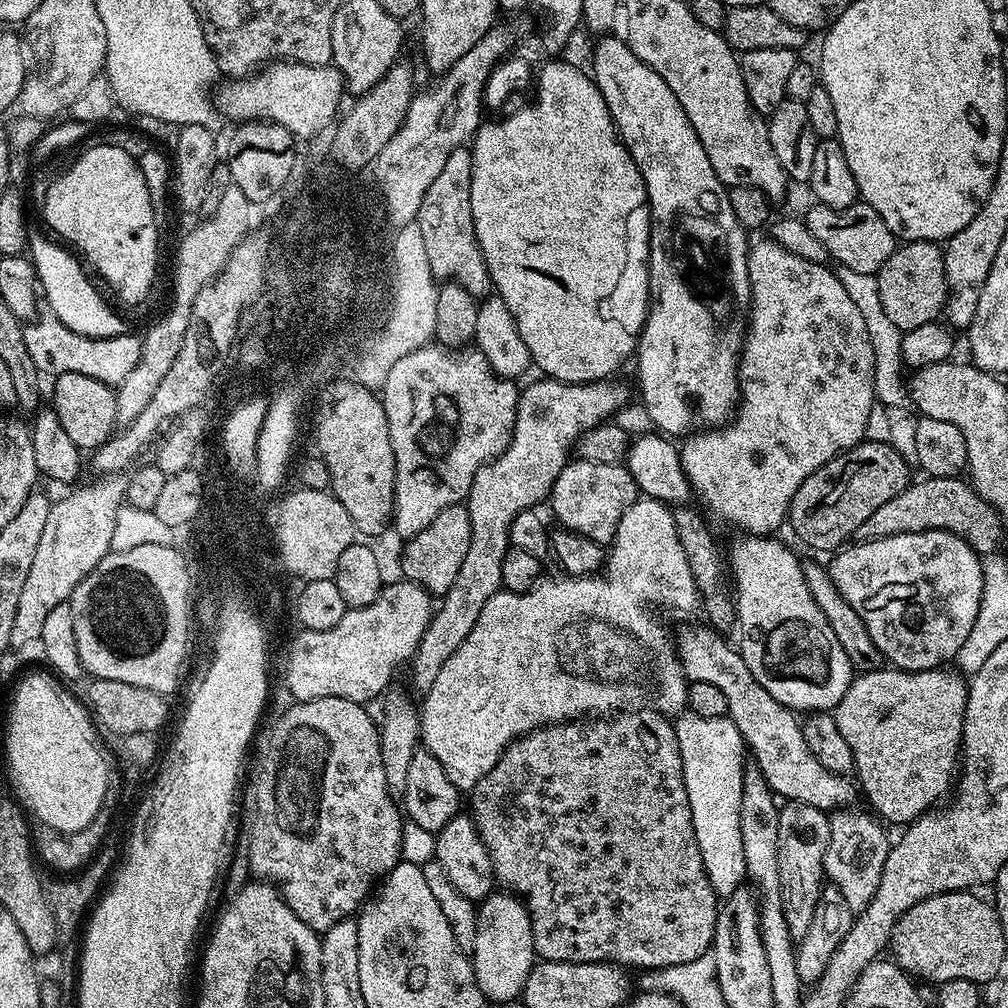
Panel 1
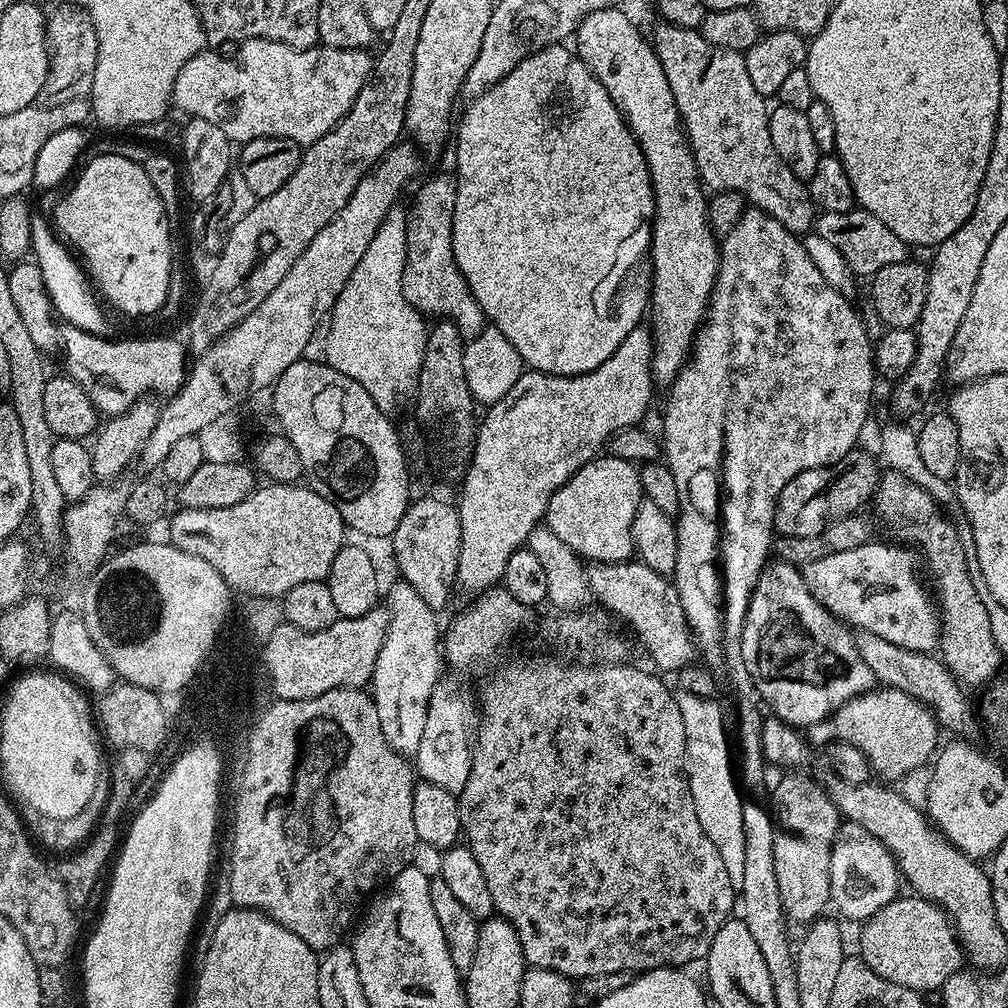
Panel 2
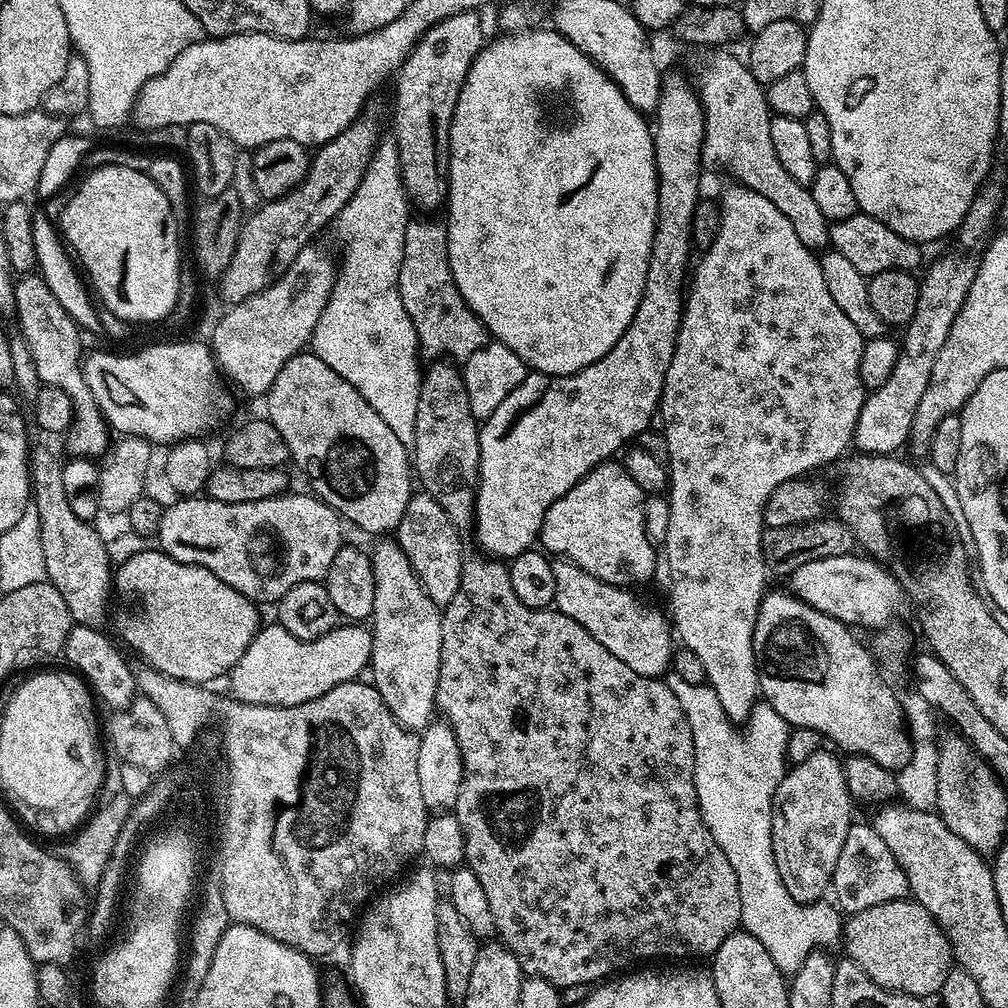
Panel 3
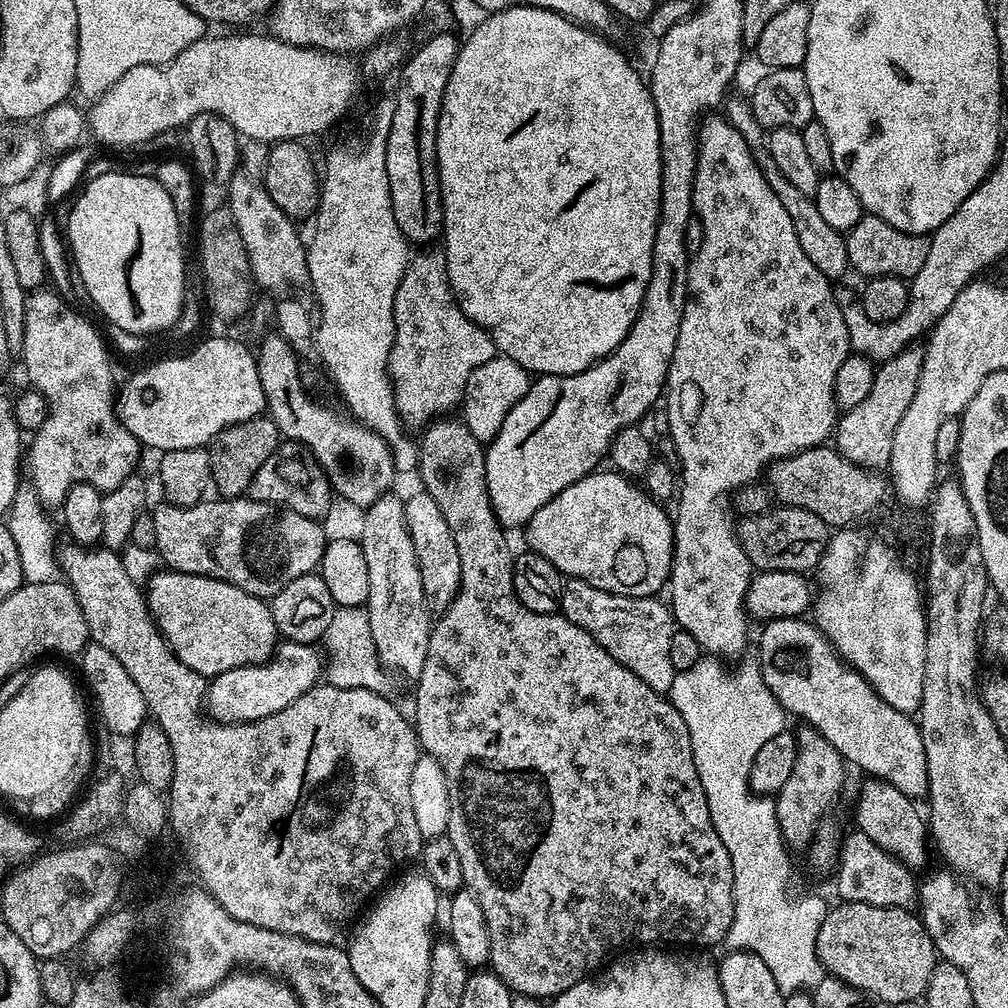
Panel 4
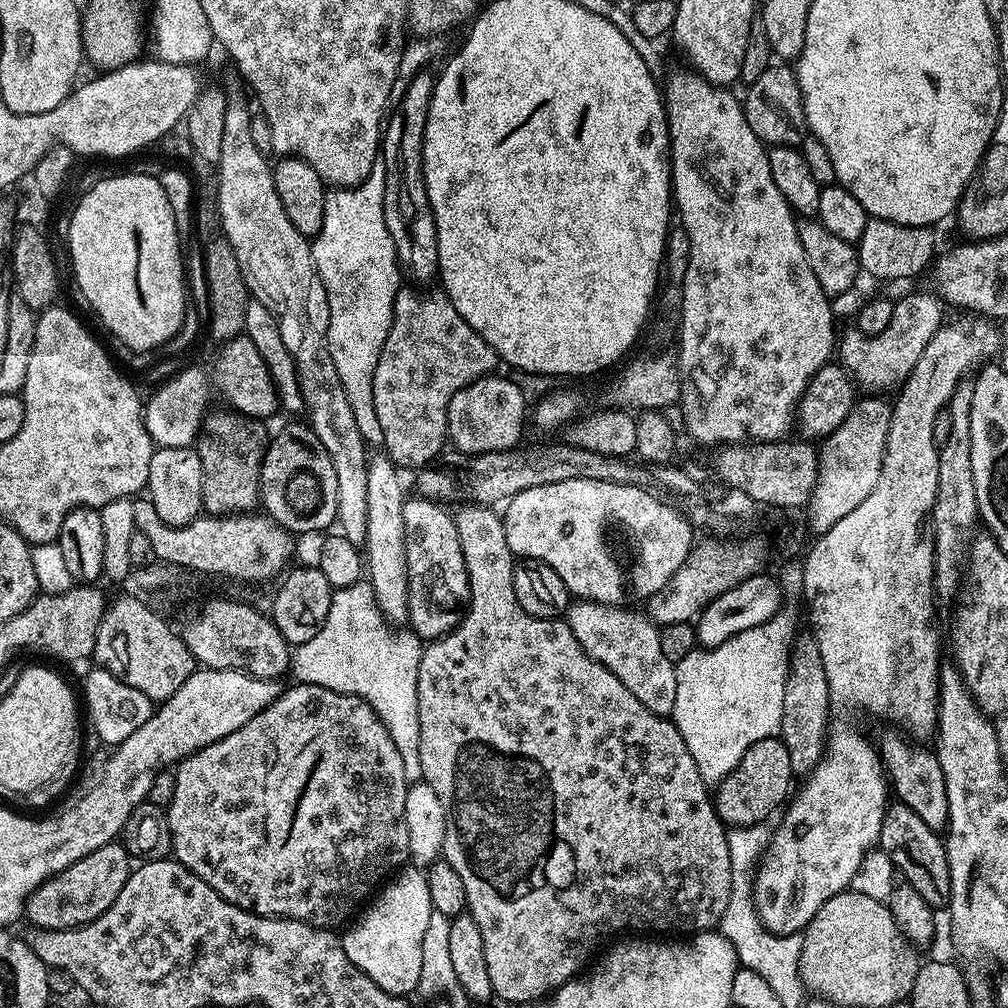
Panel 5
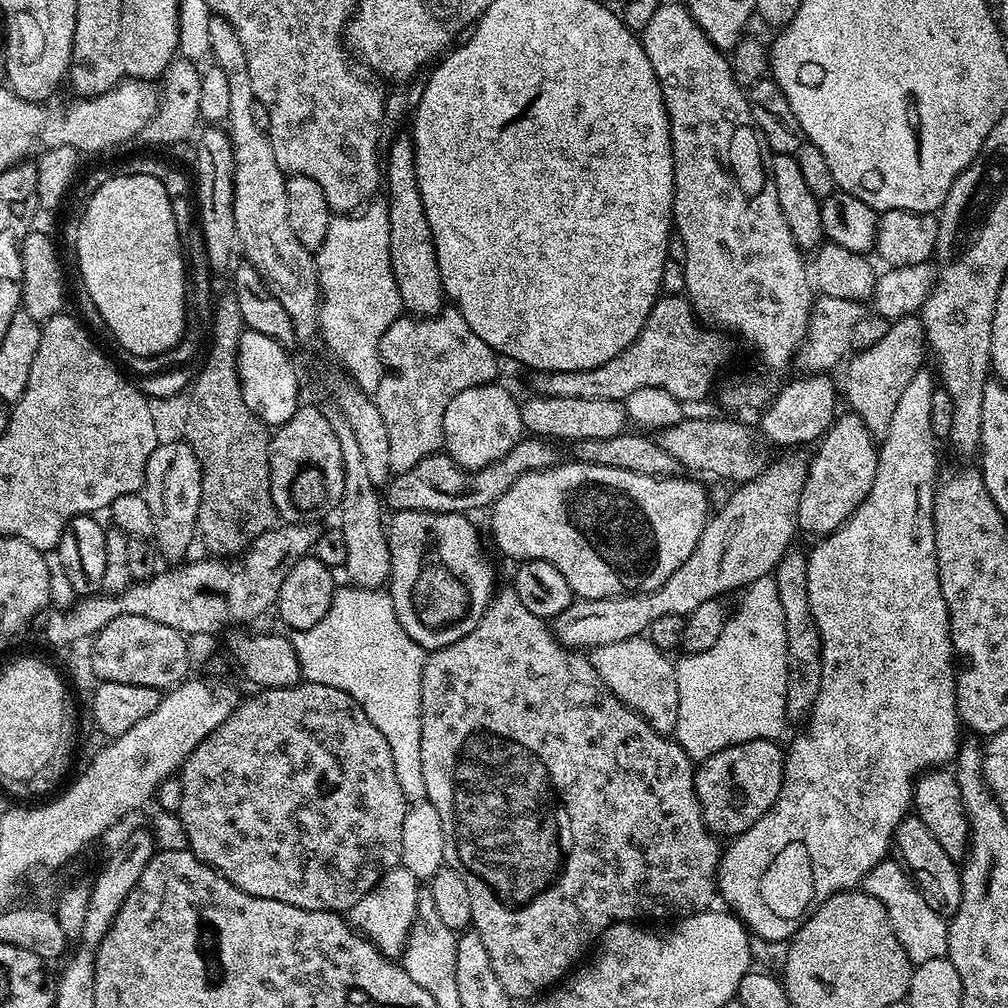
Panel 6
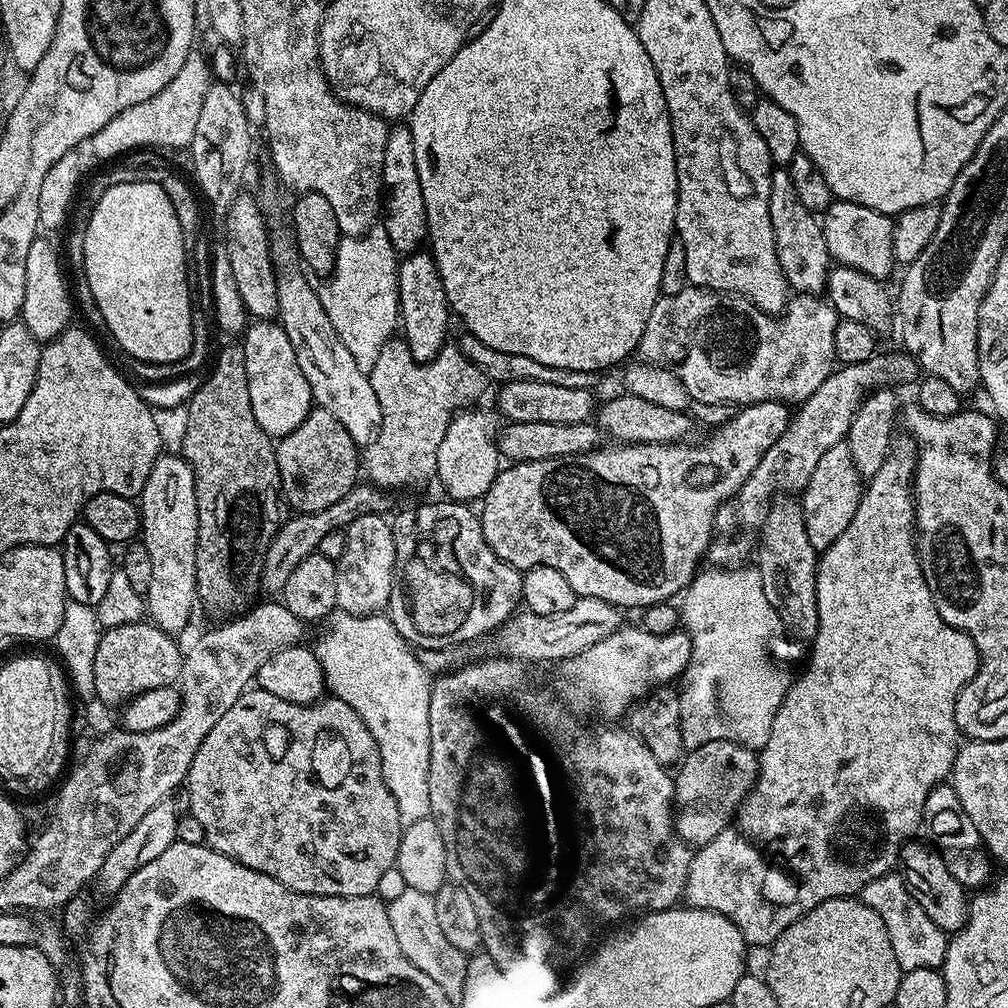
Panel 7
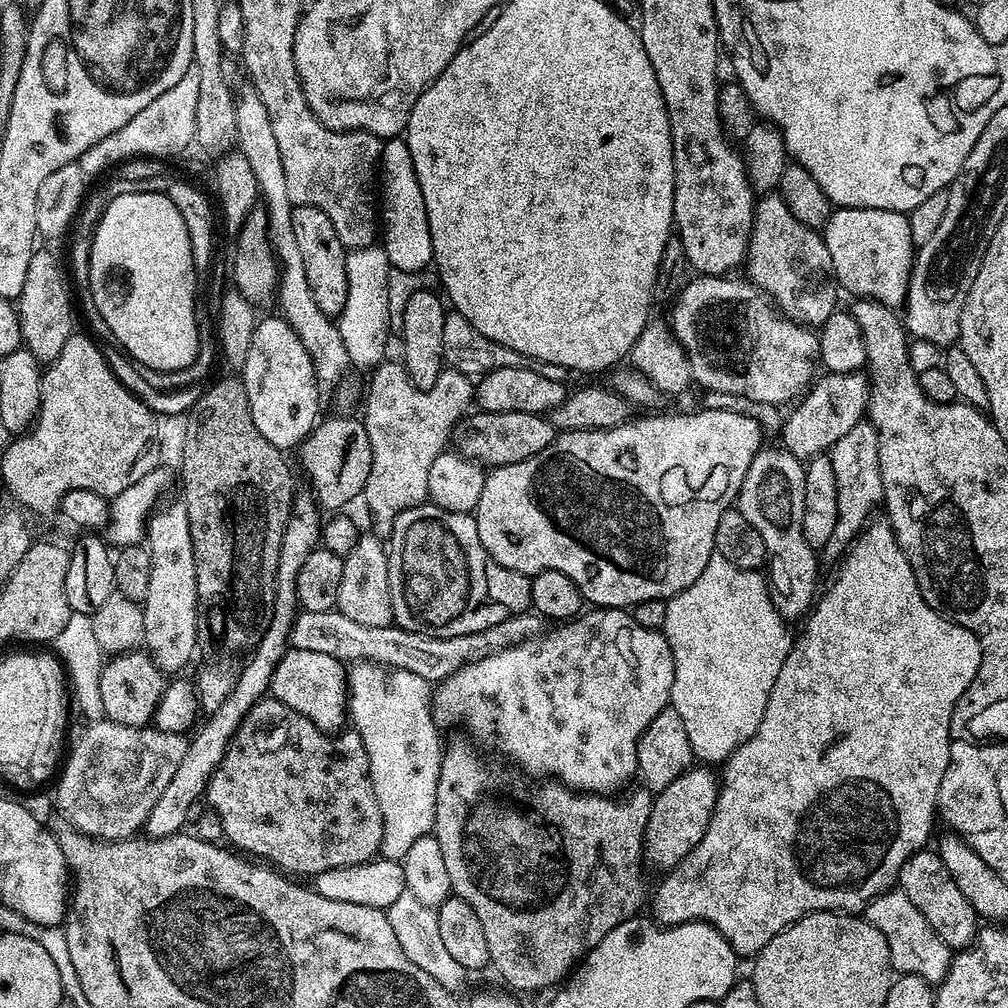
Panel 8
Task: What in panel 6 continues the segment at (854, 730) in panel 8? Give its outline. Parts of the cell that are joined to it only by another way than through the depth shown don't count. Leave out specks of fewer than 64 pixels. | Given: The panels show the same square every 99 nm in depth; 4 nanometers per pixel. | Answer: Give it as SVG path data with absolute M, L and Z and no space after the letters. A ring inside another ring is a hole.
M927 370L917 372L914 378L910 378L910 386L906 386L906 391L902 393L902 398L898 398L898 406L894 409L894 418L890 418L890 430L886 430L886 434L878 444L878 470L876 471L876 477L874 478L874 486L870 486L870 494L866 494L866 498L862 503L860 503L858 510L842 525L840 529L838 529L834 534L823 537L823 539L817 543L820 545L818 545L813 552L809 551L807 553L808 569L806 570L806 590L808 591L808 597L810 598L812 617L818 626L818 630L820 631L820 641L822 642L822 650L820 651L822 654L822 686L818 690L818 698L814 702L811 712L808 714L808 719L803 725L803 728L805 727L804 732L798 733L797 736L793 738L792 745L787 745L786 755L784 757L784 777L782 778L781 792L778 794L777 800L773 803L772 808L769 809L768 812L762 814L762 816L758 818L749 829L740 836L735 837L735 839L729 843L732 844L729 848L727 845L727 847L723 849L720 857L720 866L716 870L716 887L718 889L719 899L722 898L729 904L725 905L731 909L736 919L748 929L753 937L762 940L778 940L781 942L791 940L792 935L802 927L804 921L811 916L812 911L814 911L818 906L822 906L822 902L826 902L830 897L839 892L846 892L855 889L857 885L863 881L864 876L870 874L870 870L874 870L874 866L878 866L878 862L882 862L889 855L892 847L892 834L897 826L903 822L904 817L909 815L910 809L913 807L912 789L917 779L923 776L926 772L940 770L945 766L951 765L956 758L956 753L958 751L957 741L944 740L944 736L958 735L959 732L962 732L962 728L961 725L957 723L958 717L956 714L956 677L958 675L958 664L955 664L957 661L954 659L954 653L952 651L952 632L948 629L948 611L946 610L946 602L942 598L942 590L940 589L940 583L938 582L936 539L934 538L934 522L932 521L932 498L934 495L934 481L937 479L937 476L936 448L934 446L936 444L934 443L934 437L930 430L930 410L934 399L934 393L932 393L932 380L934 384L934 376L931 371L929 372L930 373L928 373Z

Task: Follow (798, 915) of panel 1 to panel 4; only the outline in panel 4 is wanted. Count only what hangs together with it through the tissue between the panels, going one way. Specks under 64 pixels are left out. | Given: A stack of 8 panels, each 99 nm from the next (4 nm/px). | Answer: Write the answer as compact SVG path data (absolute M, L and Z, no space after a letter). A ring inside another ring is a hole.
M809 726L795 729L797 740L797 761L790 773L789 781L782 786L775 797L776 817L780 823L780 833L789 849L807 849L821 831L820 819L831 810L844 788L844 768L846 761L830 742L817 730Z

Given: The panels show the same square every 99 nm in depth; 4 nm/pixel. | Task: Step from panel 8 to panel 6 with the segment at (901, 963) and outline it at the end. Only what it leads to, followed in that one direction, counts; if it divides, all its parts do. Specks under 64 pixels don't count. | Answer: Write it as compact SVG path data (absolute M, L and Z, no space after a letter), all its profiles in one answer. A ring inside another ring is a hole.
M885 858L882 862L878 862L878 866L874 866L874 870L870 870L870 874L864 876L862 890L878 898L878 902L886 906L890 926L913 965L930 962L934 958L947 957L948 920L938 915L926 902L926 898L922 898L912 879L895 859Z

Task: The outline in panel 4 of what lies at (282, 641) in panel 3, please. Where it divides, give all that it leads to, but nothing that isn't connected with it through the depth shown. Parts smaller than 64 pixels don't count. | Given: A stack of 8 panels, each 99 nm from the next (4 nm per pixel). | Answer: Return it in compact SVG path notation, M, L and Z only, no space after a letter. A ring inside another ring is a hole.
M291 642L277 647L271 660L262 664L248 664L244 669L224 672L211 681L207 689L206 708L211 719L227 722L232 726L243 726L251 720L272 716L278 710L286 710L308 689L315 688L322 676L322 660L316 657L317 649Z

